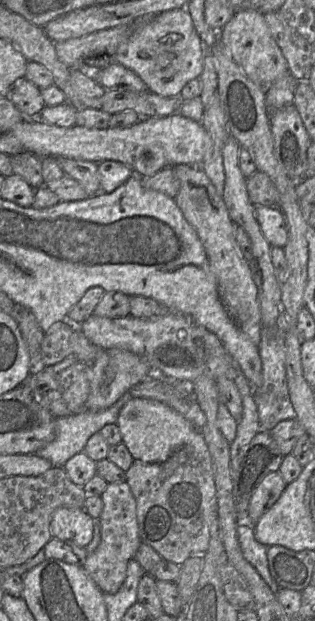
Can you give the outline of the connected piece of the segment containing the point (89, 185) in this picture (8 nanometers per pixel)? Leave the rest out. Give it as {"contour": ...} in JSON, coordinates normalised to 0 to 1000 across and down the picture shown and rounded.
{"contour":[[[178,254],[203,280],[241,290],[273,308],[283,317],[337,312],[324,304],[311,282],[311,262]]]}

